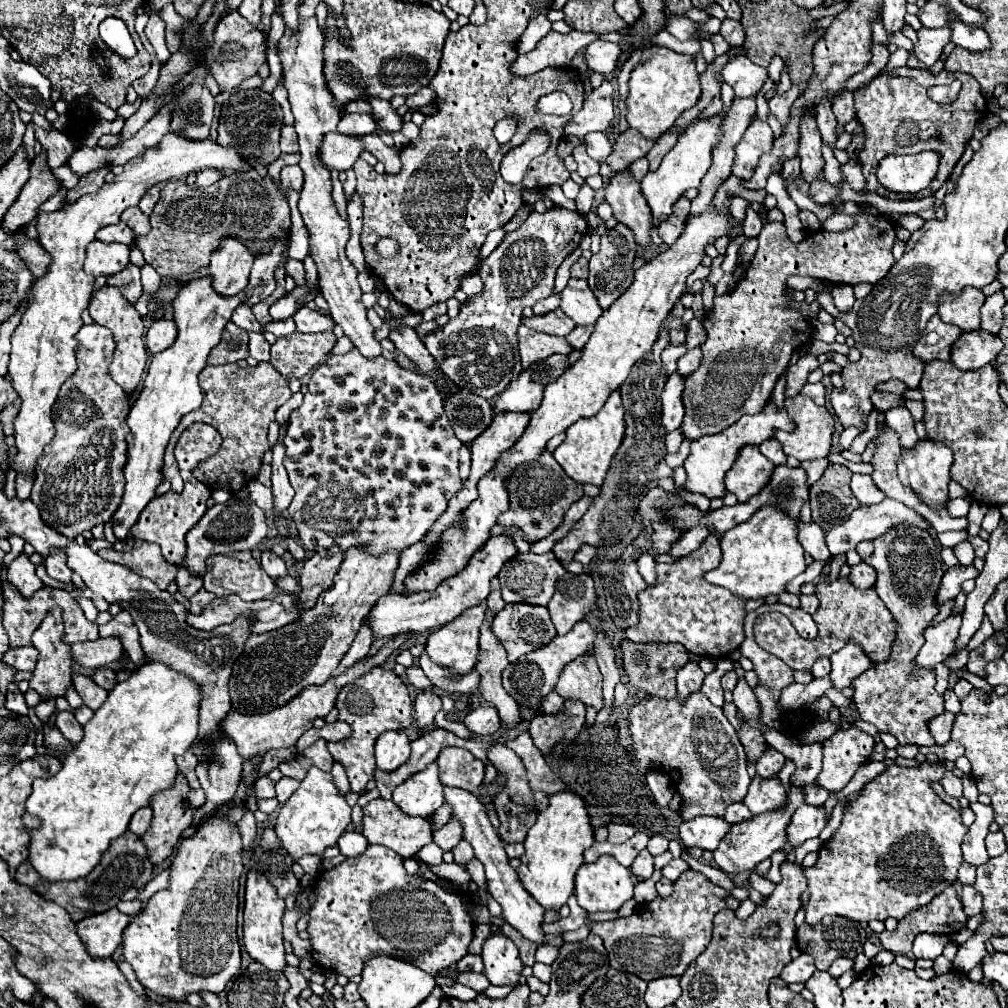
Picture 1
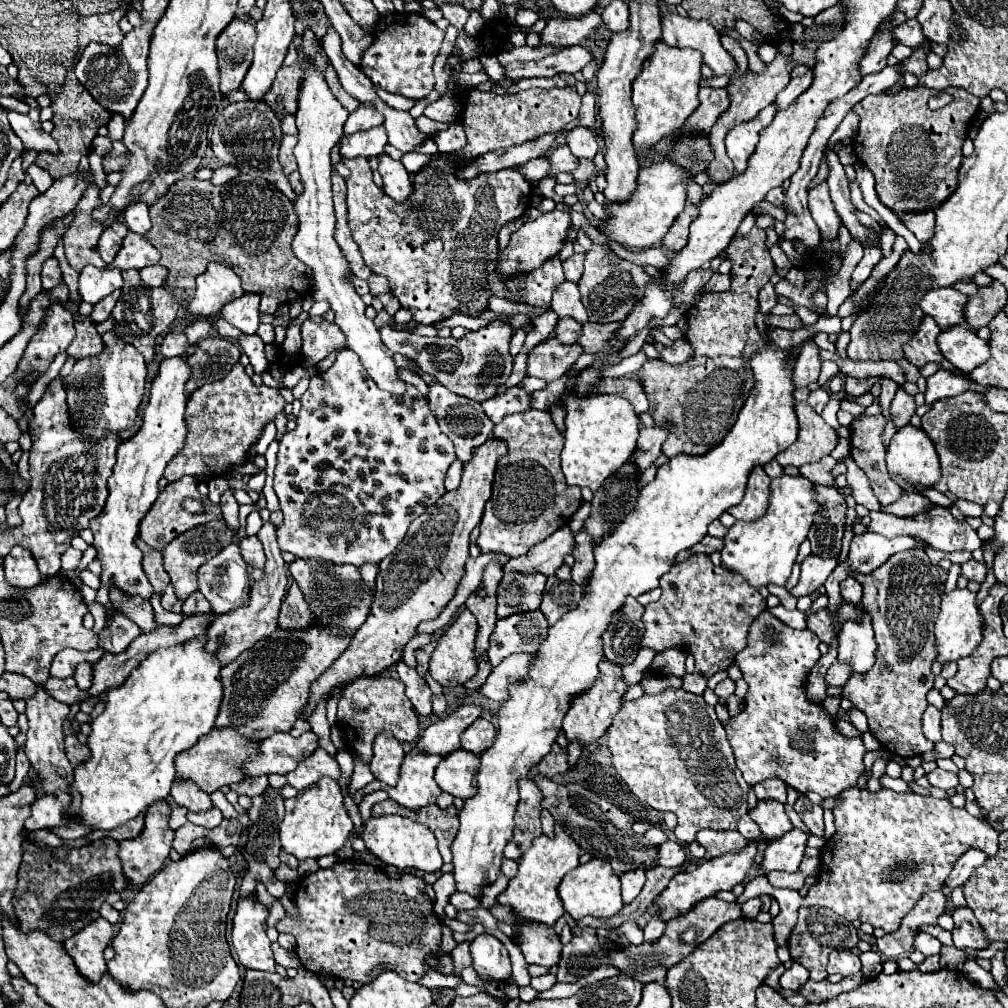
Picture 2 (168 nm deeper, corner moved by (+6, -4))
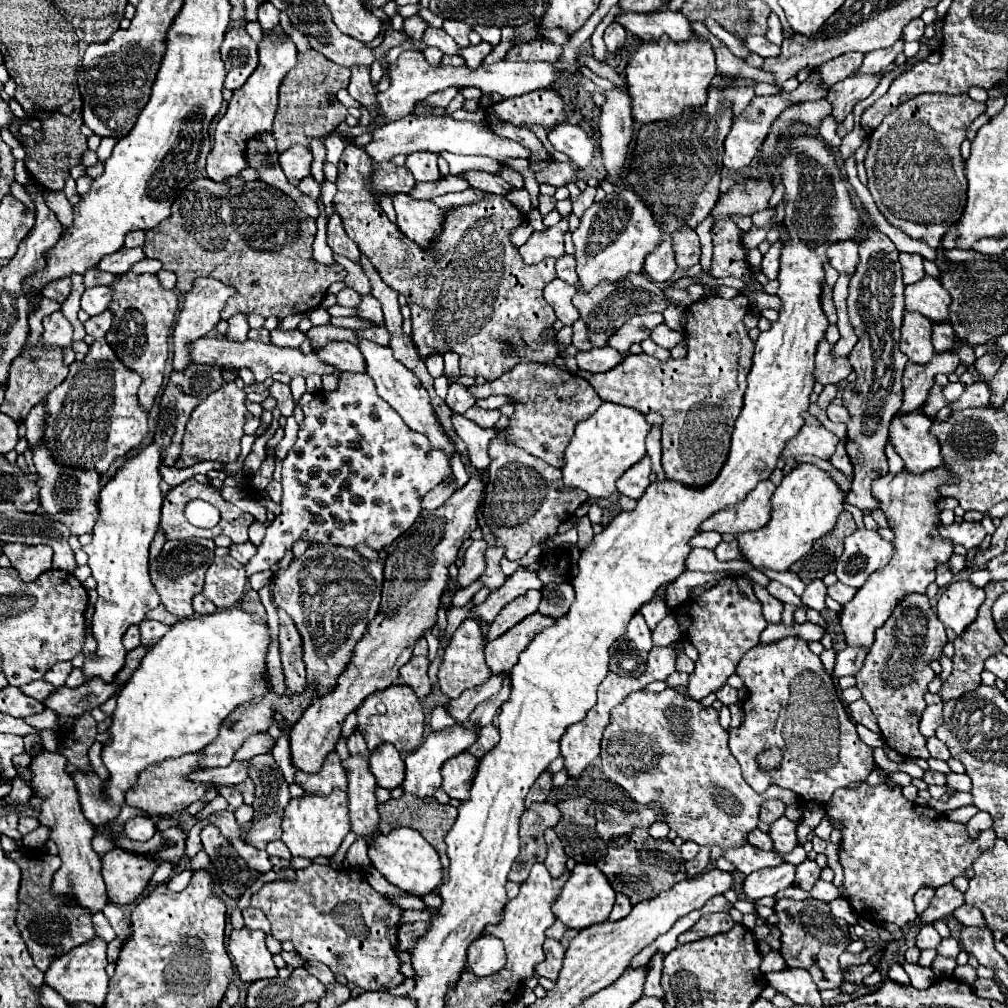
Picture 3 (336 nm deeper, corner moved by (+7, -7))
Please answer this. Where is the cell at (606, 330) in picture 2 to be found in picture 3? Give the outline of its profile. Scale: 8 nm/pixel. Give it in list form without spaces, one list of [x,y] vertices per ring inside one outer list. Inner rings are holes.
[[[660,313],[634,315],[632,319],[628,319],[628,323],[624,323],[624,327],[620,327],[616,335],[612,335],[612,341],[608,341],[608,345],[618,349],[622,355],[628,355],[630,345],[648,339],[652,329],[660,323],[664,323],[664,317]]]

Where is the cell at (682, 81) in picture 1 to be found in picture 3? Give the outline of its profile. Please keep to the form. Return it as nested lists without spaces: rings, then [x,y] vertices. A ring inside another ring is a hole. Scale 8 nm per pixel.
[[[696,35],[696,39],[688,39],[682,43],[674,43],[666,37],[658,41],[644,41],[630,57],[624,73],[628,95],[632,99],[632,117],[638,123],[652,123],[676,117],[688,105],[704,105],[710,81],[718,71],[712,45]]]

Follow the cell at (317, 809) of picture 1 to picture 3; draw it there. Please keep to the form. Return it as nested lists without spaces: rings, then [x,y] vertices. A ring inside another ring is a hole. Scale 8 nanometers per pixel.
[[[332,791],[332,795],[304,795],[298,799],[290,799],[284,811],[282,829],[282,841],[292,855],[306,859],[314,859],[318,855],[332,857],[338,851],[342,839],[350,833],[348,795],[344,791]]]

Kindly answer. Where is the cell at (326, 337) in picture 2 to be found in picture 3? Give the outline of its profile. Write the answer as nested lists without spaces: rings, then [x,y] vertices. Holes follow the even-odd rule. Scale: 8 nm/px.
[[[330,343],[324,347],[324,351],[314,351],[324,359],[326,363],[336,365],[340,371],[350,371],[350,373],[364,373],[366,371],[366,361],[364,355],[360,353],[358,347],[352,347],[352,343]]]

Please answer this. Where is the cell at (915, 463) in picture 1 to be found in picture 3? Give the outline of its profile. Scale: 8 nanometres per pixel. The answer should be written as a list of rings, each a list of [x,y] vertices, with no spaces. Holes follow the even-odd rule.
[[[918,407],[906,415],[896,415],[890,425],[890,441],[912,473],[924,473],[942,463],[940,443],[930,435],[932,419]]]

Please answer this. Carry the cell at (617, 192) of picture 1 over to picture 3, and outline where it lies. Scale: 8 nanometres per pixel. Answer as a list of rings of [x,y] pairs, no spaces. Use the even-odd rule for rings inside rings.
[[[618,87],[606,91],[606,103],[600,115],[600,147],[606,171],[612,183],[620,181],[622,167],[628,153],[628,143],[632,139],[632,115],[630,115],[630,95]]]

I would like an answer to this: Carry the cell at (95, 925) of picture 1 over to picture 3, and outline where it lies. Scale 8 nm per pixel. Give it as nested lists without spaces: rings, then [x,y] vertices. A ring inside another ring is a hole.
[[[94,937],[92,943],[84,943],[84,947],[74,947],[68,955],[62,955],[60,959],[56,959],[56,963],[52,963],[52,967],[46,971],[44,983],[60,993],[70,1005],[90,1003],[94,1007],[102,1007],[108,991],[106,943],[100,937]]]

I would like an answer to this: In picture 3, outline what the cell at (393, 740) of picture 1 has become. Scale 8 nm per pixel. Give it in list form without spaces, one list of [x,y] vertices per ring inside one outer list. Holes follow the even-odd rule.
[[[382,743],[370,755],[370,771],[374,773],[378,787],[396,789],[404,781],[404,761],[396,747]]]

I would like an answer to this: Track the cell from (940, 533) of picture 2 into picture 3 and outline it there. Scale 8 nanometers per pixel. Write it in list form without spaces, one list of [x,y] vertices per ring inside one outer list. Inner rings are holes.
[[[972,521],[940,525],[940,533],[944,537],[948,537],[952,543],[964,545],[966,549],[978,547],[982,543],[982,539],[986,537],[986,529],[982,527],[982,523],[972,523]]]

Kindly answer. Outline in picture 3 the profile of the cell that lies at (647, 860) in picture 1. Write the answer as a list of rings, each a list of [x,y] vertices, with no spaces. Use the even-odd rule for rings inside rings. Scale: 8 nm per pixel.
[[[616,895],[616,903],[614,903],[614,909],[612,909],[612,913],[610,913],[610,917],[608,917],[608,921],[620,921],[620,919],[624,919],[628,913],[632,911],[632,905],[630,905],[630,899],[626,897],[626,895]]]

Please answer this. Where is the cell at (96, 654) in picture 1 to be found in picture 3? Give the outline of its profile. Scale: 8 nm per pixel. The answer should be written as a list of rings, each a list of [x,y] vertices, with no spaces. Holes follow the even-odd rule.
[[[70,661],[56,663],[52,669],[48,669],[48,673],[44,675],[44,681],[48,681],[54,687],[62,687],[64,681],[66,681],[66,677],[70,675],[70,671],[72,671],[72,663]]]

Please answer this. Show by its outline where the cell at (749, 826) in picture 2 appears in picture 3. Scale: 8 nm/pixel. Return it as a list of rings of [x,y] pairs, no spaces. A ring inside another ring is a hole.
[[[760,829],[752,831],[752,835],[748,835],[748,843],[754,845],[754,847],[758,847],[758,849],[762,849],[762,851],[772,851],[774,849],[772,839],[766,833],[762,833]]]

